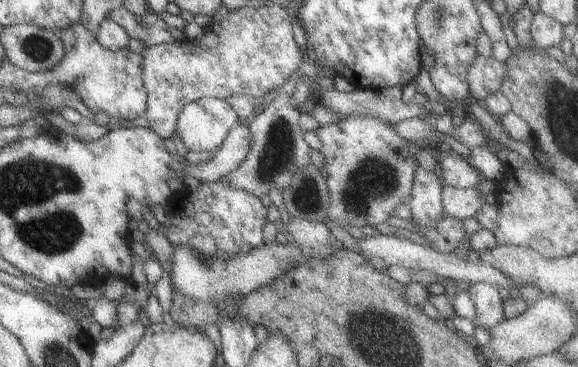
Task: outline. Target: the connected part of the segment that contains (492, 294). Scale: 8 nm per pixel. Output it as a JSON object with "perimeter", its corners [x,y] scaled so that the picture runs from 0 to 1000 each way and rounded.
{"perimeter":[[[834,766],[817,771],[804,796],[820,837],[820,891],[844,902],[874,866],[867,842],[867,812],[856,779]]]}

